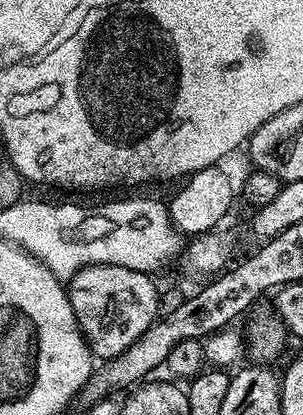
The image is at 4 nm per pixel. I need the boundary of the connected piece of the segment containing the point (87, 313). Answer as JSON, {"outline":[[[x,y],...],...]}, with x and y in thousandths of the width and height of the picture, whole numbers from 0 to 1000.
{"outline":[[[300,636],[290,646],[274,646],[248,665],[238,665],[218,687],[221,716],[241,737],[241,757],[254,766],[261,790],[274,798],[274,810],[287,817],[304,851],[330,870],[370,867],[386,853],[399,853],[439,824],[479,805],[479,795],[508,781],[525,761],[525,711],[528,696],[512,694],[498,677],[502,667],[482,655],[426,651],[413,641],[373,641],[370,636]]]}

